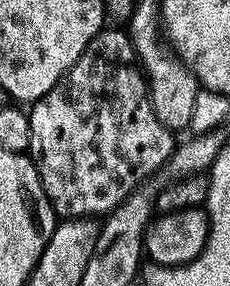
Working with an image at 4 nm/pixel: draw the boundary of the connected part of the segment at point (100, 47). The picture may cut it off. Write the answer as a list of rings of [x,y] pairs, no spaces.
[[[122,27],[103,28],[84,55],[64,74],[39,101],[29,106],[32,143],[28,156],[38,168],[38,178],[55,214],[62,219],[75,217],[101,218],[113,211],[143,181],[154,176],[172,155],[175,134],[156,119],[152,111],[150,90],[135,56],[129,32]]]

